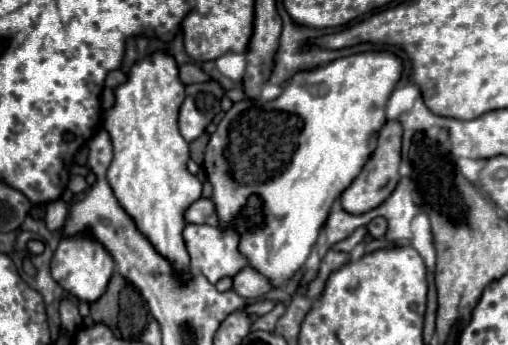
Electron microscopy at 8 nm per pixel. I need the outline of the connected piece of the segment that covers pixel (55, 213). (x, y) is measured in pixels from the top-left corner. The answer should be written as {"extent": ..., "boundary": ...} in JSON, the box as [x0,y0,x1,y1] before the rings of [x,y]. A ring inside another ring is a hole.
{"extent":[47,198,67,230],"boundary":[[[59,198],[47,204],[47,228],[49,230],[59,230],[65,222],[67,216],[67,204]]]}

